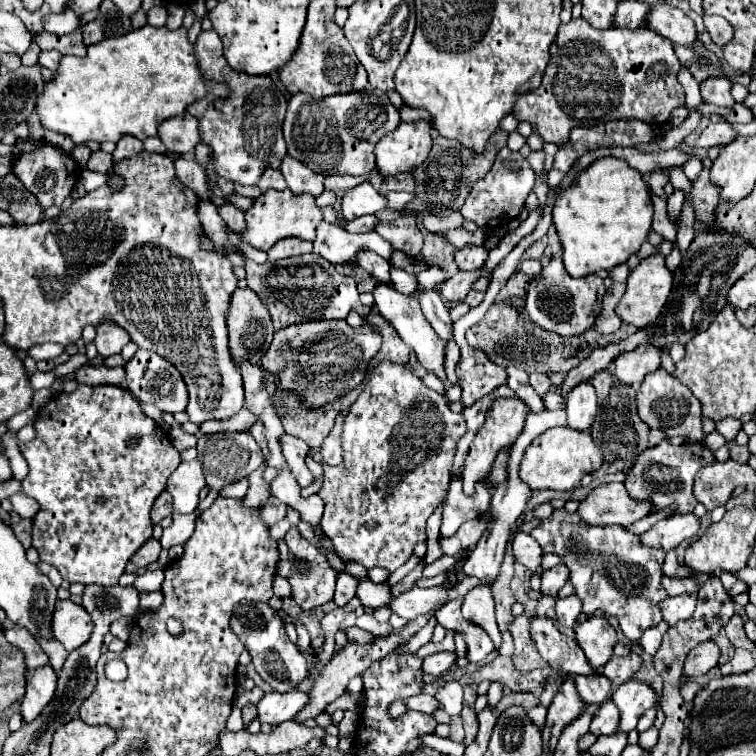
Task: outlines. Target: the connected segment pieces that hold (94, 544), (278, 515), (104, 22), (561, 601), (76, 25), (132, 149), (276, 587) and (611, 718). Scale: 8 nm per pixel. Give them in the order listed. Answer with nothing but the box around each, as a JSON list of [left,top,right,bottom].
[[19,384,179,586],[259,498,287,528],[81,4,131,44],[555,594,581,628],[43,10,81,34],[113,136,143,160],[273,575,291,598],[591,700,619,736]]

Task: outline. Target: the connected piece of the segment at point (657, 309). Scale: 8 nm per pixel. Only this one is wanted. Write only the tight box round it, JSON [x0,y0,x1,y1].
[615,252,673,328]

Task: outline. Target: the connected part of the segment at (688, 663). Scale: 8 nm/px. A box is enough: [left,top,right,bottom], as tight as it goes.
[683,640,721,676]

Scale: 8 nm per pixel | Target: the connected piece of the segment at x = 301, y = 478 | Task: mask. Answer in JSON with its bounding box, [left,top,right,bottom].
[281,434,313,488]

